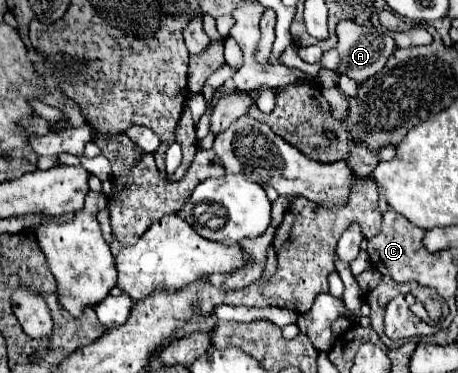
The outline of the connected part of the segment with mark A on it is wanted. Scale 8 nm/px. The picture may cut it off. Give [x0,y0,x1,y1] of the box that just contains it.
[319,20,395,88]

